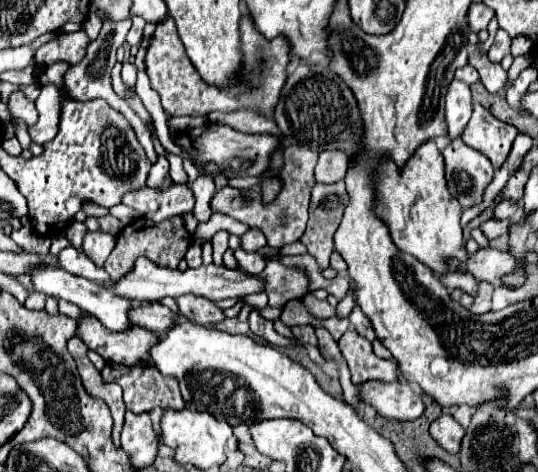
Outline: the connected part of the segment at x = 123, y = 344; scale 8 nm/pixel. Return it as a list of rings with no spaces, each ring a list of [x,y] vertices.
[[[84,315],[84,319],[78,323],[78,333],[84,339],[84,343],[92,351],[100,353],[106,361],[128,367],[152,365],[150,349],[160,339],[156,333],[144,327],[132,327],[130,331],[124,333],[110,331],[90,315]]]

